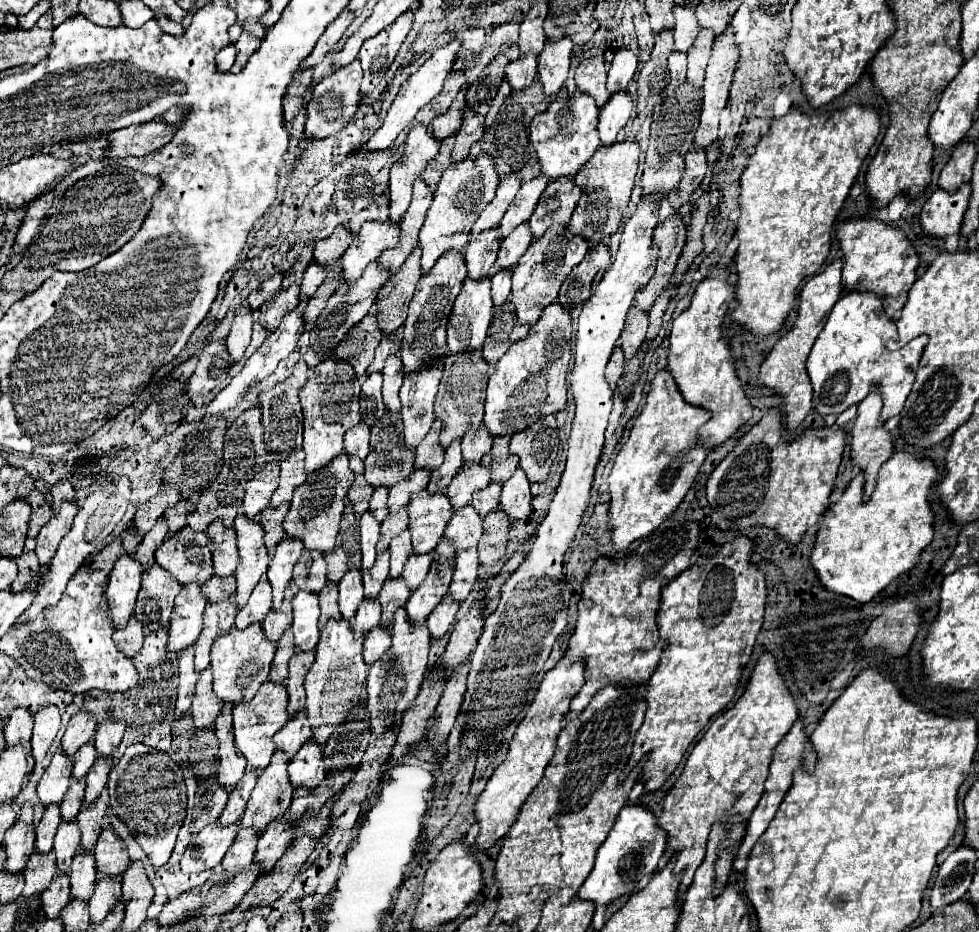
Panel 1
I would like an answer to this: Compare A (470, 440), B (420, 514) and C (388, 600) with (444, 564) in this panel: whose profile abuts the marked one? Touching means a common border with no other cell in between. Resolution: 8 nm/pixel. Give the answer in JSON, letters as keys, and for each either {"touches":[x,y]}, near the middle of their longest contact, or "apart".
{"A":"apart","B":{"touches":[436,545]},"C":{"touches":[408,599]}}

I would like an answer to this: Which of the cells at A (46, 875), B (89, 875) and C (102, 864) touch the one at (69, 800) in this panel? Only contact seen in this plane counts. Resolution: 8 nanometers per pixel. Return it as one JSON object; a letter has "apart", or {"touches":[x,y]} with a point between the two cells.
{"A":"apart","B":"apart","C":"apart"}

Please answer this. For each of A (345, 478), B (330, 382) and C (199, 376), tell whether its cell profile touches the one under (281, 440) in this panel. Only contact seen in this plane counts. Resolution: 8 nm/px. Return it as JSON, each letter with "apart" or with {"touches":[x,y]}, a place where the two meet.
{"A":"apart","B":{"touches":[301,409]},"C":"apart"}

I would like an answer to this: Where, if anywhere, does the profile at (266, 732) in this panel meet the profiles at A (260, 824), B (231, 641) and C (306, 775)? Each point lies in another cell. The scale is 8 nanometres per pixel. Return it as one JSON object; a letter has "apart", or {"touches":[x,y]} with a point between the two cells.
{"A":{"touches":[269,761]},"B":{"touches":[253,696]},"C":"apart"}

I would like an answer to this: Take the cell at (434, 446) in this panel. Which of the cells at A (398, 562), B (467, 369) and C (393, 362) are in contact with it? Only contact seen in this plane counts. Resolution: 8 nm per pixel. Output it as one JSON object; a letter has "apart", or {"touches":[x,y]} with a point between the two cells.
{"A":"apart","B":{"touches":[440,433]},"C":"apart"}

